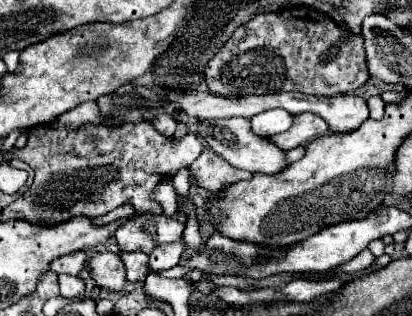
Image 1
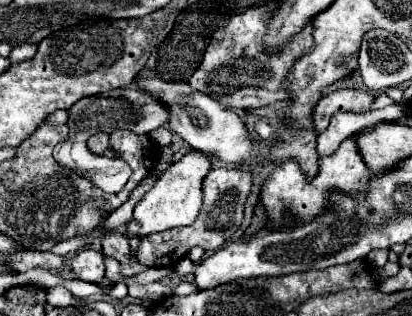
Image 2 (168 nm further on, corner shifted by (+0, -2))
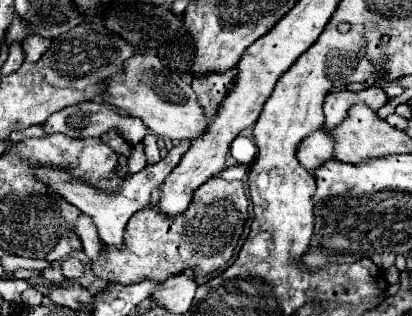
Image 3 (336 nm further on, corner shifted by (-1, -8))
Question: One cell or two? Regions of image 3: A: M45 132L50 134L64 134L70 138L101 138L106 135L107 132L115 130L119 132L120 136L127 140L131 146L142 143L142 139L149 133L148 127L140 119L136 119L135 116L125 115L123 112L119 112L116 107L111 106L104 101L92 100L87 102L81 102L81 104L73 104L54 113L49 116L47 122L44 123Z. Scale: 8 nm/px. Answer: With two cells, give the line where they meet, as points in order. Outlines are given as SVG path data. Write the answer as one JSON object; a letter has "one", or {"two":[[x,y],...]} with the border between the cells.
{"A":"one"}

